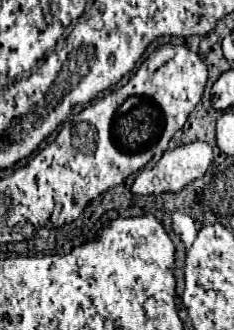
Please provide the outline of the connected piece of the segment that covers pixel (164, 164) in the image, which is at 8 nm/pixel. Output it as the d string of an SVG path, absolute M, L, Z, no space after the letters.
M191 142L185 146L179 146L175 150L167 150L161 160L153 168L143 168L139 176L135 178L131 192L133 194L161 194L161 192L179 192L185 188L189 182L203 178L209 164L213 162L213 148L207 142Z

